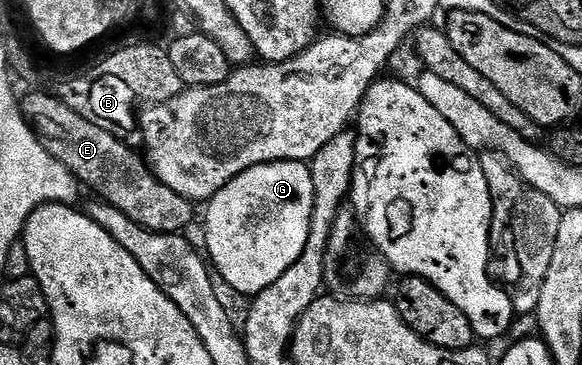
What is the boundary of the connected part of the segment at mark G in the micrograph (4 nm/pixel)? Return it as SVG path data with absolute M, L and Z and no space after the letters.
M304 161L268 162L259 164L239 176L235 176L207 203L205 214L205 246L214 271L233 290L256 296L263 288L271 288L307 248L307 236L311 232L311 212L315 208L315 184Z

